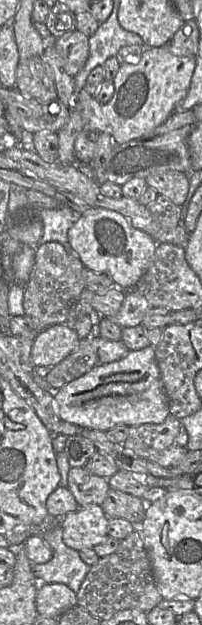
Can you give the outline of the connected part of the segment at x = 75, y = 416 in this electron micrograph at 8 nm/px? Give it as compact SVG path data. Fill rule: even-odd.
M155 346L132 351L121 360L98 364L83 376L53 392L60 419L82 428L106 432L118 425L160 424L169 412L169 402L156 361Z

